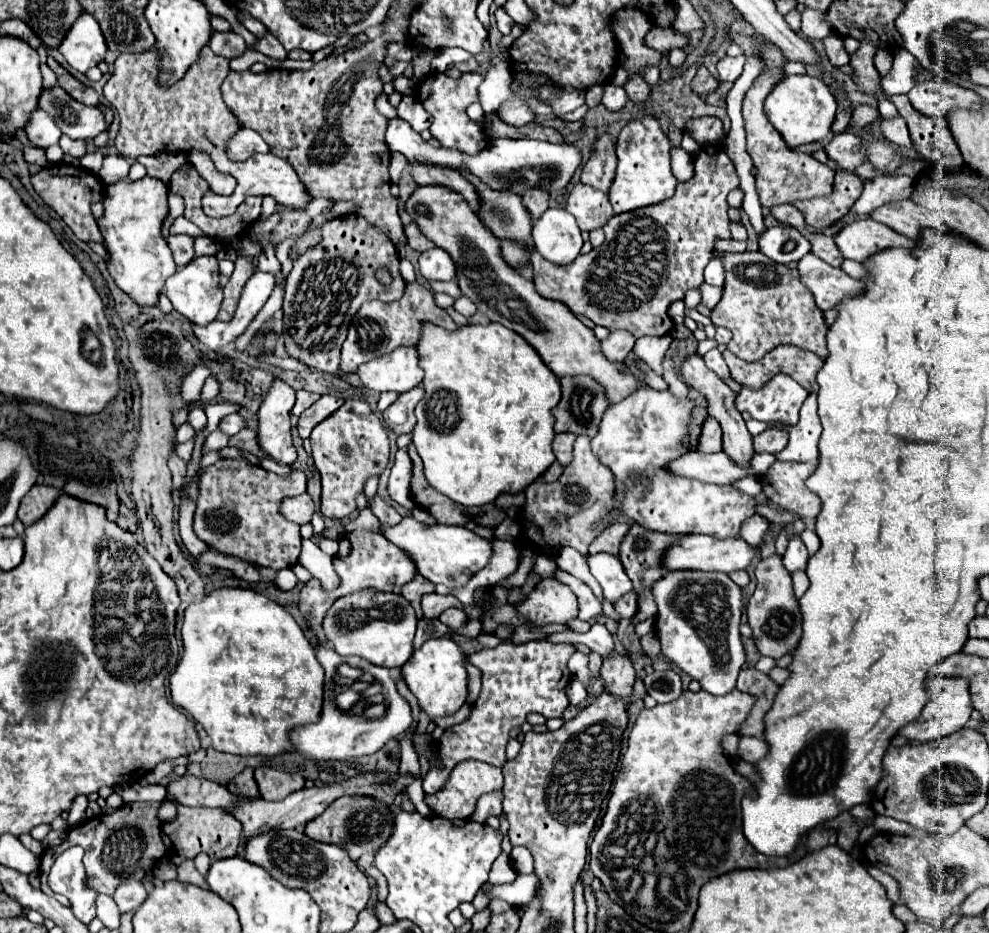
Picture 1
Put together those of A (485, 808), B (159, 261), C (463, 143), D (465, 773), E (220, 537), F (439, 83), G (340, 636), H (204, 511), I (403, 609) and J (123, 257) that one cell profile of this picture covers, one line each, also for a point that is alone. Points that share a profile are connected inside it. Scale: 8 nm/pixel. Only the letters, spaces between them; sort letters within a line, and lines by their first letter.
A
B J
C F
D
E H
G I

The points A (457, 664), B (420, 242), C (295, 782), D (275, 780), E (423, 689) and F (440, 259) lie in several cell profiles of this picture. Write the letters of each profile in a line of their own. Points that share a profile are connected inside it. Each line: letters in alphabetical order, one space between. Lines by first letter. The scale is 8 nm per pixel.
A E
B
C D
F

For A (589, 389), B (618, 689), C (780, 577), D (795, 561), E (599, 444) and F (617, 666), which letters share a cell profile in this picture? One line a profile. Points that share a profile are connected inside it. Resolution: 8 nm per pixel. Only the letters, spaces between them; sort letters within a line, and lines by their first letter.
A
B F
C
D
E

